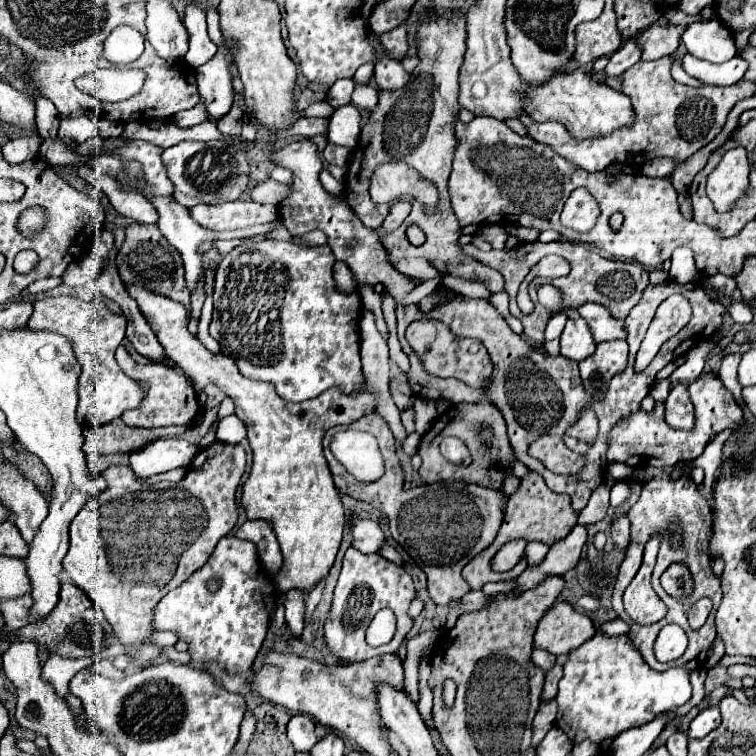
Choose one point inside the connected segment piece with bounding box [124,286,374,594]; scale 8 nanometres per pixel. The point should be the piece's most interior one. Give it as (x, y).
(290, 486)

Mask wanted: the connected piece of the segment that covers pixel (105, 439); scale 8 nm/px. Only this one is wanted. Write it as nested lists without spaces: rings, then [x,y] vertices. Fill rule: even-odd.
[[[122,420],[108,422],[106,426],[86,428],[84,436],[84,452],[86,454],[122,454],[122,452],[136,452],[146,444],[164,438],[164,436],[180,436],[190,426],[168,426],[168,428],[128,428]]]

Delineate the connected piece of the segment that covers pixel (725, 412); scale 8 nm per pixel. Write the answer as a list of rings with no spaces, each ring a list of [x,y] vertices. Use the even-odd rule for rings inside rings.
[[[702,374],[700,378],[696,378],[692,384],[688,384],[688,394],[696,414],[696,422],[692,430],[670,428],[664,420],[664,402],[656,402],[652,412],[638,410],[628,418],[622,418],[620,422],[616,422],[616,426],[608,432],[608,452],[606,452],[608,462],[624,462],[632,468],[646,468],[646,466],[672,468],[678,462],[698,458],[704,452],[704,448],[720,432],[728,428],[732,430],[732,436],[730,436],[732,442],[744,438],[744,430],[746,430],[744,414],[716,374]]]

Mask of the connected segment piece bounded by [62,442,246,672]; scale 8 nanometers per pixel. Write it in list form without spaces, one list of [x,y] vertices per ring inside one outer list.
[[[214,442],[202,448],[194,462],[188,466],[186,476],[178,484],[160,482],[144,486],[136,480],[128,466],[110,466],[102,476],[108,482],[106,492],[94,494],[70,524],[70,550],[62,562],[64,572],[74,580],[74,584],[88,592],[92,602],[102,610],[110,622],[116,638],[130,650],[132,670],[142,670],[146,666],[158,664],[160,650],[152,644],[150,636],[154,630],[154,606],[174,588],[178,588],[194,570],[202,568],[206,558],[214,552],[214,546],[224,538],[238,520],[236,508],[236,488],[246,470],[246,452],[240,444],[230,446]]]

